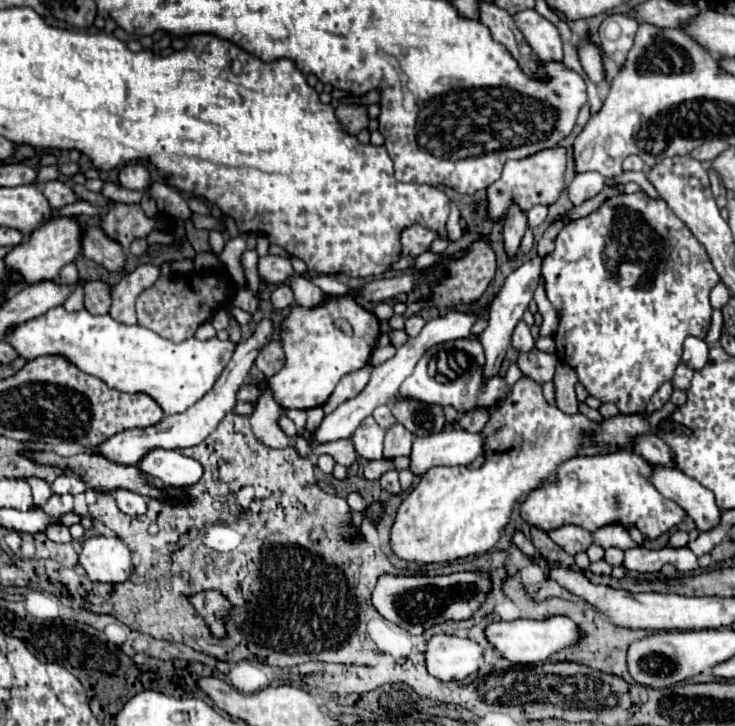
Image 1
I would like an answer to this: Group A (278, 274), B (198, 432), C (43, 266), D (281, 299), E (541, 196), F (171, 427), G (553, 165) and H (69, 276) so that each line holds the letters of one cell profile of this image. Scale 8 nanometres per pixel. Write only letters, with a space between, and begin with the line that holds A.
A
B F
C
D
E G
H

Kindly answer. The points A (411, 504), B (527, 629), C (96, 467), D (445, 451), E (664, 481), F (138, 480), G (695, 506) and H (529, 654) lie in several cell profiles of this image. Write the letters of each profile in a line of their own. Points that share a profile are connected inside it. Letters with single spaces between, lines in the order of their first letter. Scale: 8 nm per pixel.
A
B H
C F
D
E G

